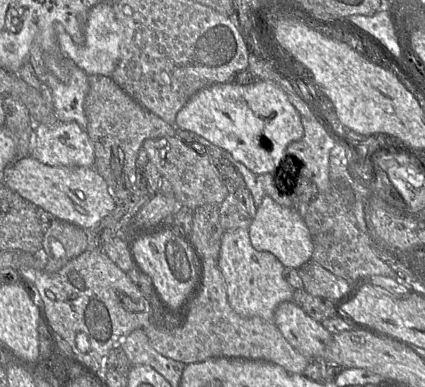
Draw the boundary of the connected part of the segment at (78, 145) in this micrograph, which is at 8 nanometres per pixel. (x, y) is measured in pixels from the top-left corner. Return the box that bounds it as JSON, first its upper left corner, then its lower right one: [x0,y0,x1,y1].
[32,121,95,167]

